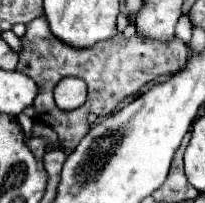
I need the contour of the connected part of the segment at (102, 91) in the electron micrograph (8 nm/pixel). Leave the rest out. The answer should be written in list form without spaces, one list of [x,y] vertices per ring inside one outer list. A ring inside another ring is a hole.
[[[43,16],[27,24],[27,34],[25,38],[21,38],[21,42],[23,52],[19,52],[17,70],[31,76],[39,86],[39,94],[33,104],[37,120],[49,124],[59,134],[59,140],[65,148],[75,148],[81,142],[81,138],[89,132],[87,118],[91,112],[97,112],[99,116],[113,114],[125,98],[139,94],[143,86],[183,70],[189,58],[189,46],[183,44],[179,38],[173,38],[169,44],[157,44],[153,40],[139,40],[139,36],[123,38],[117,34],[115,38],[95,44],[93,48],[69,48],[69,44],[61,44],[61,40],[53,36]],[[69,74],[85,80],[89,86],[85,104],[71,112],[57,108],[53,100],[55,84]]]

